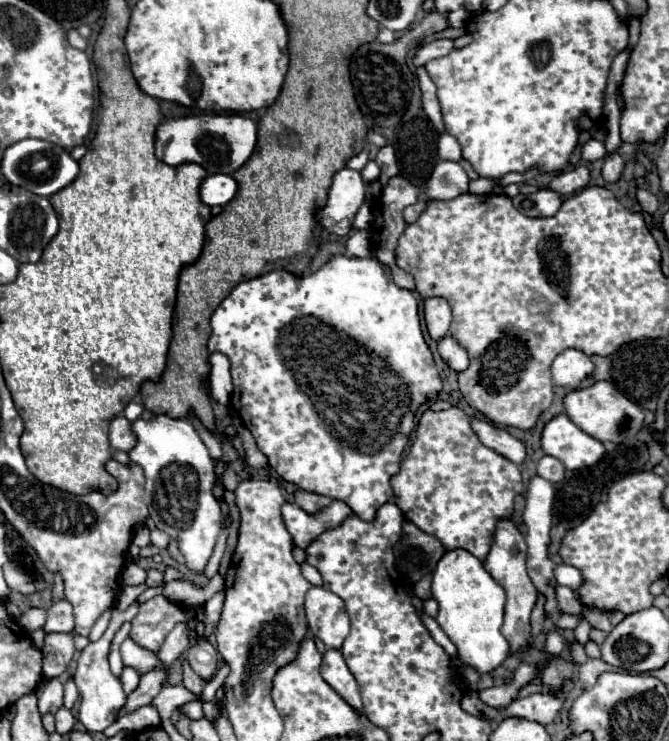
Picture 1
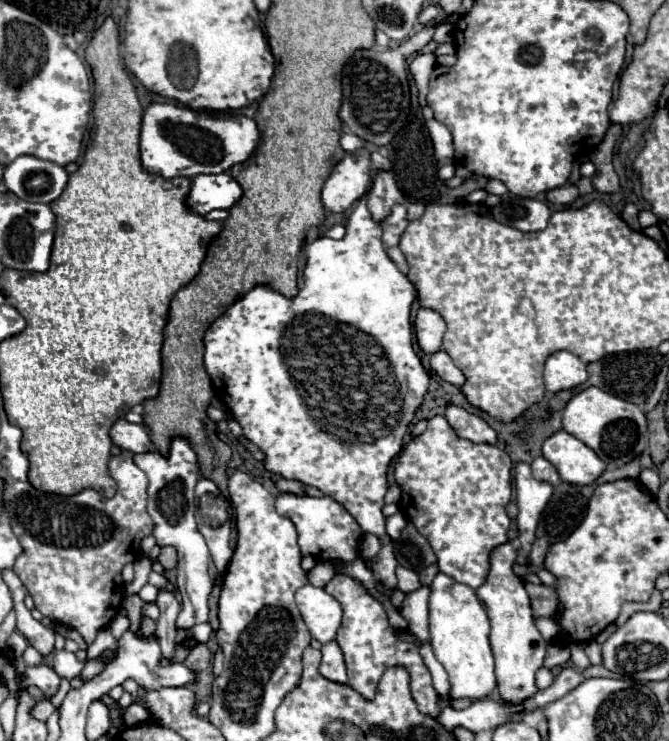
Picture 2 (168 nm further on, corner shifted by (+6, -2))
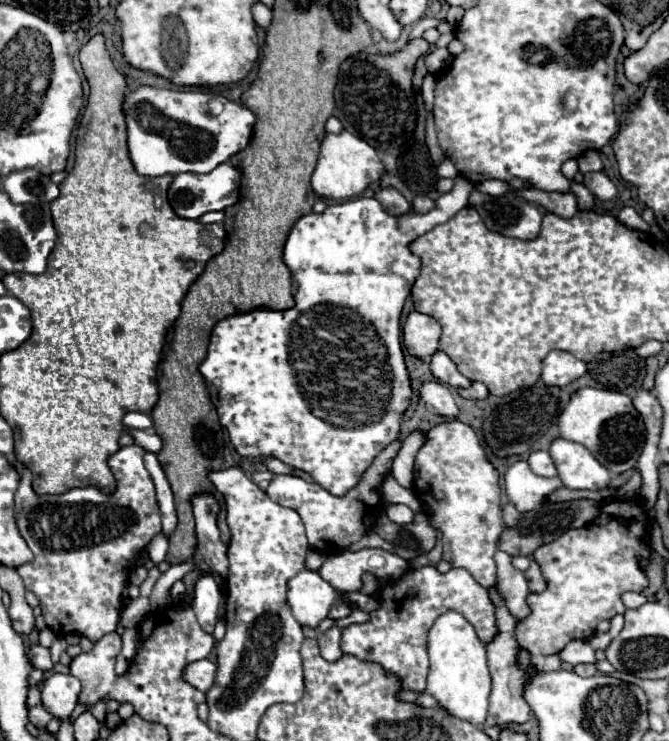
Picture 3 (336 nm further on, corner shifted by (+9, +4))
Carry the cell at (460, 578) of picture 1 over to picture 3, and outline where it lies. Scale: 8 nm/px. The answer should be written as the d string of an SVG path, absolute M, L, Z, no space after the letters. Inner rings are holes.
M447 611L435 619L429 631L429 661L431 669L427 677L427 693L431 693L453 717L465 719L473 725L485 723L491 691L485 645L477 637L475 627L459 611Z

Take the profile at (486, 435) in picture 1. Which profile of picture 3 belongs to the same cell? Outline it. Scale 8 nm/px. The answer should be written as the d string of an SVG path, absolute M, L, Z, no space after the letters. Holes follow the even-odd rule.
M425 383L421 389L421 399L425 401L425 407L431 413L443 415L447 419L457 419L459 417L459 409L457 403L449 391L449 387L441 385L441 383Z

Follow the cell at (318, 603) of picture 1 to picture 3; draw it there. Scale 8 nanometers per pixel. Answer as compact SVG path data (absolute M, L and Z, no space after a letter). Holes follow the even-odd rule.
M303 569L287 583L287 603L293 617L303 625L317 629L327 619L331 607L337 603L337 589L333 589L317 571Z

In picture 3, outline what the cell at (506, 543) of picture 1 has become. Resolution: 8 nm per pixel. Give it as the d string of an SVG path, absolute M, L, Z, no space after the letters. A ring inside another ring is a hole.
M493 585L487 589L491 603L495 605L495 619L497 619L497 633L495 637L487 643L487 667L491 671L491 679L493 679L493 687L491 687L491 697L489 697L489 715L485 725L511 725L511 723L523 723L527 719L533 717L531 707L527 705L527 701L523 699L525 687L527 683L531 683L531 671L523 669L519 663L519 643L515 637L517 631L517 623L519 619L511 615L511 611L505 605L503 595L499 593L499 589Z

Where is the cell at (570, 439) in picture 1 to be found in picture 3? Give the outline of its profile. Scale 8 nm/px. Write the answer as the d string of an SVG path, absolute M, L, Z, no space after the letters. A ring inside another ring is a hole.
M555 439L549 447L559 477L569 489L603 489L609 485L609 471L581 443Z

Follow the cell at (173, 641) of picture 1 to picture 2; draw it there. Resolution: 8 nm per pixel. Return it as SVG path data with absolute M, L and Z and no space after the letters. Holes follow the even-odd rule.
M174 439L170 455L164 457L156 451L134 455L134 463L146 473L148 485L148 513L154 521L154 539L160 547L172 545L178 551L178 591L182 595L182 611L178 613L178 629L190 629L196 623L208 621L208 597L214 587L214 577L208 571L210 553L202 533L196 527L194 487L200 479L198 459L188 439Z

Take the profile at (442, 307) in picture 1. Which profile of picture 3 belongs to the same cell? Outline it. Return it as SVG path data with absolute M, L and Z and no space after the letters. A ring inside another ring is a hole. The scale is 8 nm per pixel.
M411 311L403 325L403 341L411 355L423 359L431 357L437 351L441 337L441 325L435 317Z

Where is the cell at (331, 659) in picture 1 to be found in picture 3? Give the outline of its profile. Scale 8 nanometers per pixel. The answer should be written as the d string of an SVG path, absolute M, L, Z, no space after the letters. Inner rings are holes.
M331 627L323 635L319 635L319 647L321 647L321 657L327 661L339 661L343 657L341 651L341 629Z

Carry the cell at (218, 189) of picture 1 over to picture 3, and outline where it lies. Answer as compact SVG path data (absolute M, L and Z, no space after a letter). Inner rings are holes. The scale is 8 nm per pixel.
M217 165L211 173L199 175L199 173L181 173L175 177L175 181L169 187L169 203L175 209L179 217L185 219L199 219L207 211L223 211L225 207L231 207L239 199L239 185L241 185L241 175L239 171L229 165Z

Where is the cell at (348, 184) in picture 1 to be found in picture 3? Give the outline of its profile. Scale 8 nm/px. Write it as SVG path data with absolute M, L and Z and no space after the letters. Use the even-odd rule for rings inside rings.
M343 131L339 135L327 133L327 137L321 143L321 153L311 177L311 185L313 191L323 199L349 199L365 191L367 185L371 185L373 181L379 181L381 175L383 163L369 143L365 143L349 131Z

